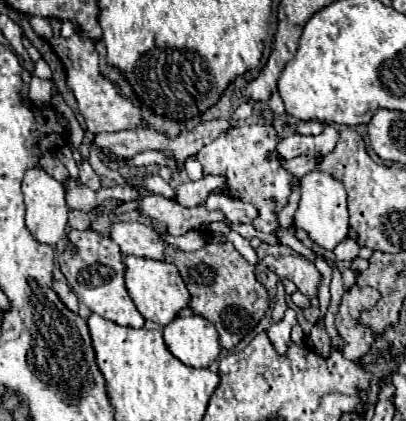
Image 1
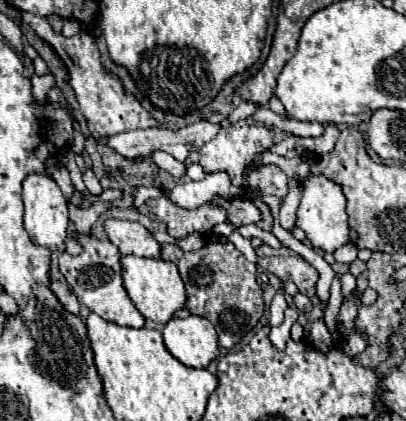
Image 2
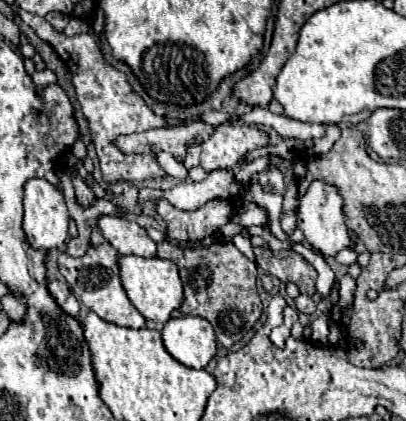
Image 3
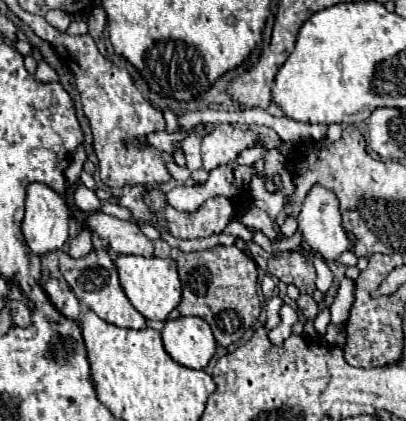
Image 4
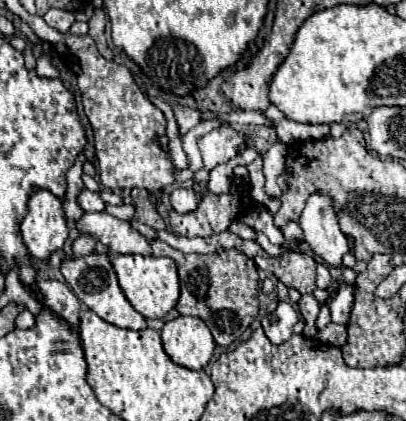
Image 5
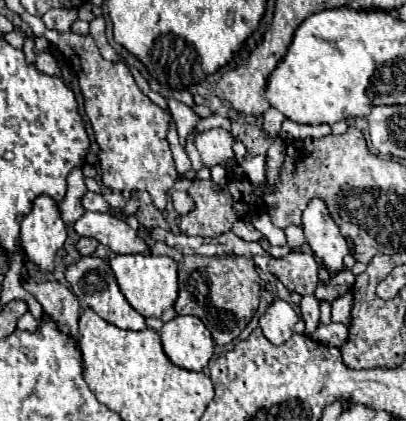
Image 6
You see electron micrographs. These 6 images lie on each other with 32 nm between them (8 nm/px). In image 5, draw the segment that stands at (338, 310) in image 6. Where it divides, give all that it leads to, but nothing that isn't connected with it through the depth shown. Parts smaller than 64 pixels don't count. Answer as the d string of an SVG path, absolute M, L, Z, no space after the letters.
M340 286L336 298L330 302L332 322L336 322L336 324L348 324L352 302L354 302L354 288L352 286Z

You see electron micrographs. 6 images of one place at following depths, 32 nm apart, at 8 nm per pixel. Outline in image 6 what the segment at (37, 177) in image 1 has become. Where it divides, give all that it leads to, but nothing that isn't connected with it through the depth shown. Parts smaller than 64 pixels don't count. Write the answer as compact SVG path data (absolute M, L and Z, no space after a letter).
M48 196L34 200L32 212L22 220L20 242L26 258L40 270L54 270L54 256L66 240L66 226L58 214L58 206Z

